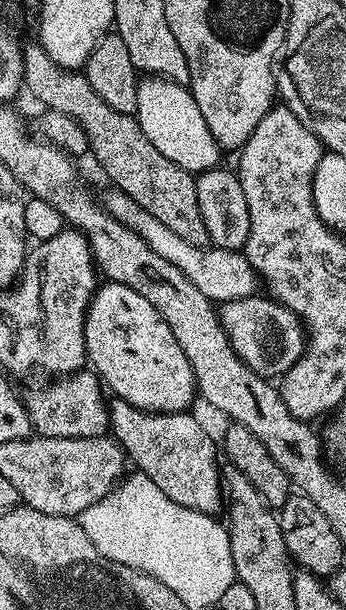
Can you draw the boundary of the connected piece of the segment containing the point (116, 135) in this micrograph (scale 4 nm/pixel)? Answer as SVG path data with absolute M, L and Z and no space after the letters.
M34 40L22 46L22 80L25 93L30 93L39 102L39 107L64 112L68 116L72 116L72 120L76 120L76 124L80 124L80 128L84 128L84 136L88 136L90 141L89 153L94 154L99 168L114 181L111 183L117 189L132 196L132 200L136 200L136 204L140 204L140 208L144 208L144 212L152 212L152 216L156 216L156 220L168 224L168 228L172 228L172 232L178 233L183 240L188 240L188 244L211 245L208 229L205 228L203 217L200 214L195 175L191 174L189 170L172 164L172 160L168 160L168 156L163 156L148 141L148 136L144 136L144 132L133 114L116 112L116 108L108 108L108 104L104 104L104 100L100 100L100 96L96 96L92 84L88 84L85 73L60 68L44 52L42 45Z

